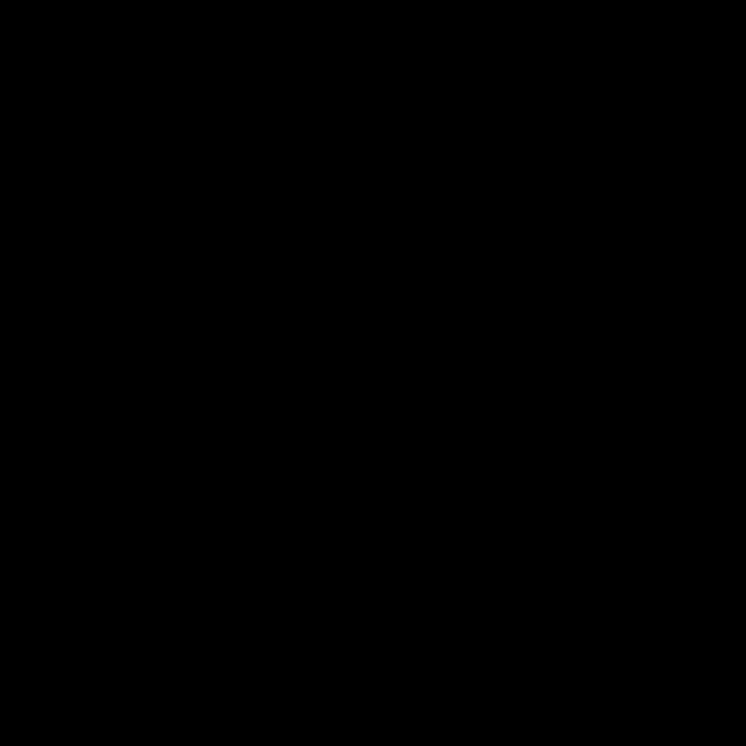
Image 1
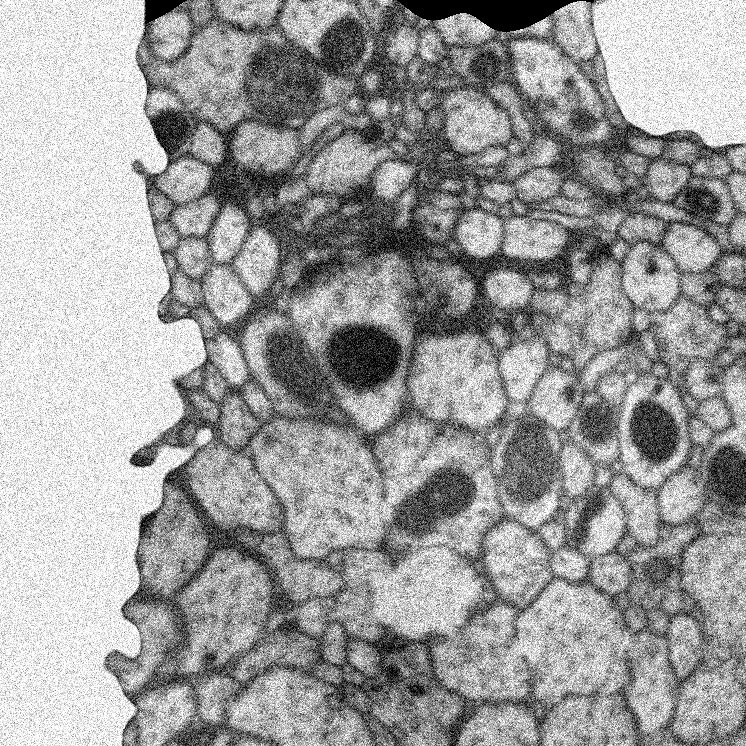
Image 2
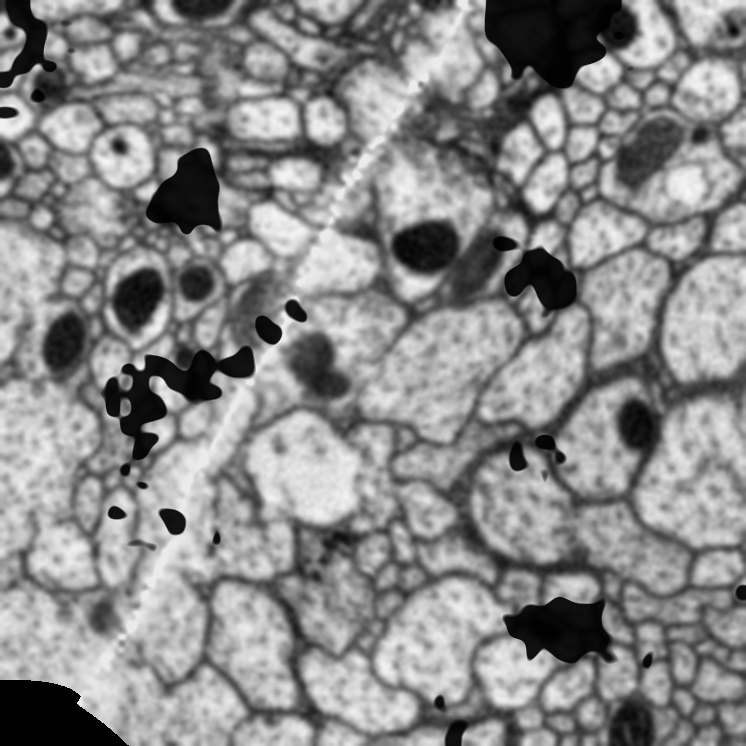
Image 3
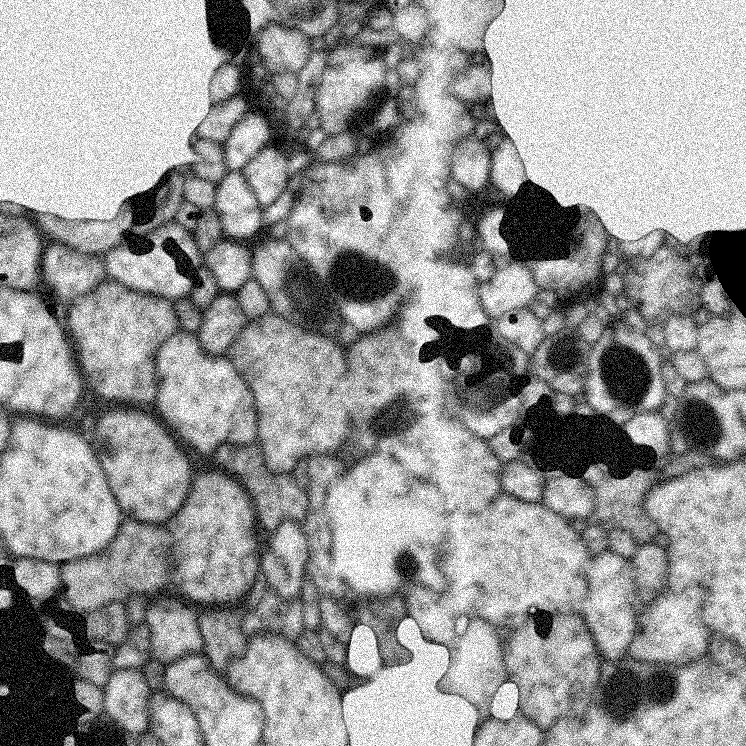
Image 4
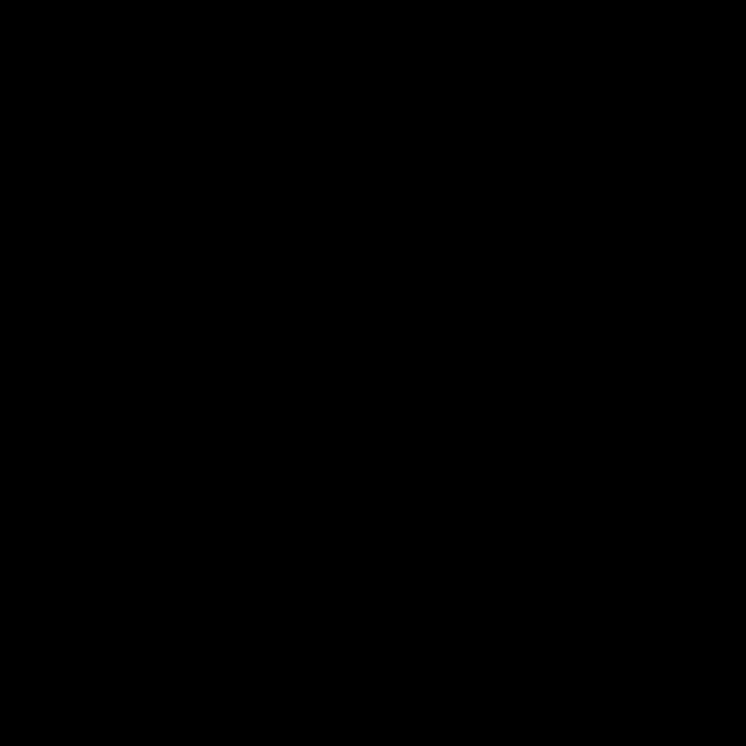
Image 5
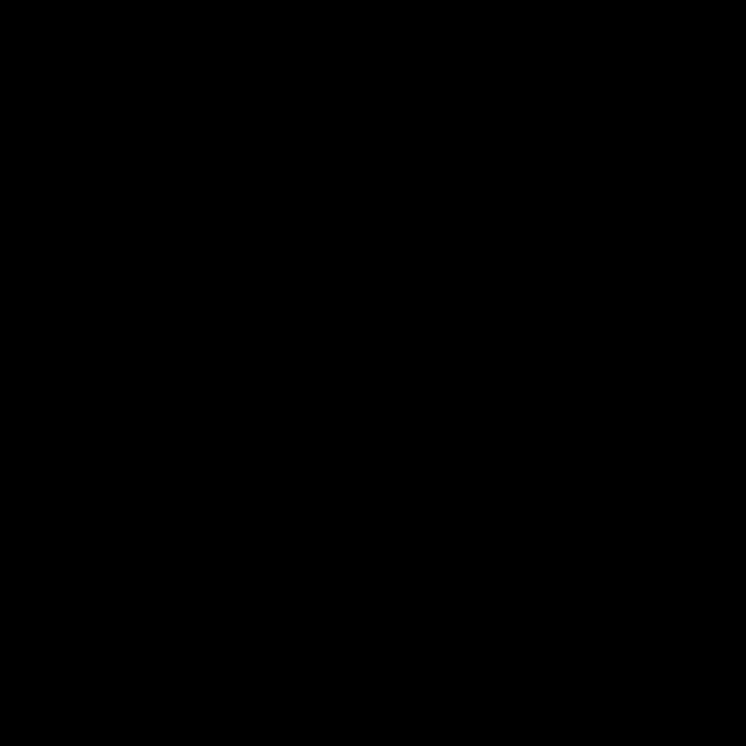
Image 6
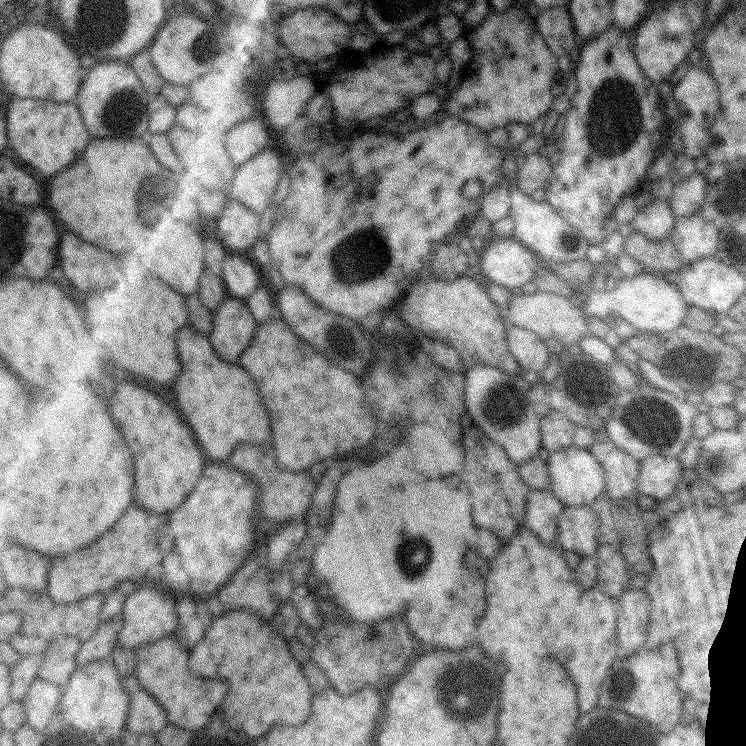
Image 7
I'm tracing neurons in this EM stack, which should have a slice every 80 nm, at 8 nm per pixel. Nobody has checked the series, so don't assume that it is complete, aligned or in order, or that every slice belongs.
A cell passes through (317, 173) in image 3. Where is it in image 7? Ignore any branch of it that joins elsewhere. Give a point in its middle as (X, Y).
(509, 262)

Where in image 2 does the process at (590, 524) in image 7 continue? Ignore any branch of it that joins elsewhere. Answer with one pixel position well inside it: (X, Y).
(610, 571)

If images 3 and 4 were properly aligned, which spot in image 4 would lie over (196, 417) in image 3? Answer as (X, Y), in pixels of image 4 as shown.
(515, 476)

